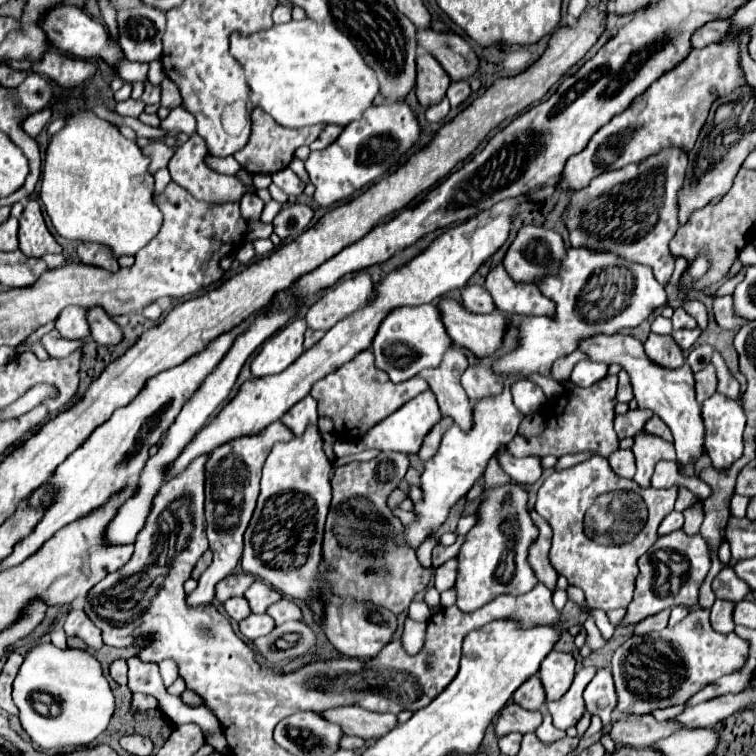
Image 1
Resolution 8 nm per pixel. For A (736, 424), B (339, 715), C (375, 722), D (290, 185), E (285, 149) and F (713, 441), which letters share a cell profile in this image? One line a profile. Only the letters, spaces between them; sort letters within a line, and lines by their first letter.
A F
B C
D
E

